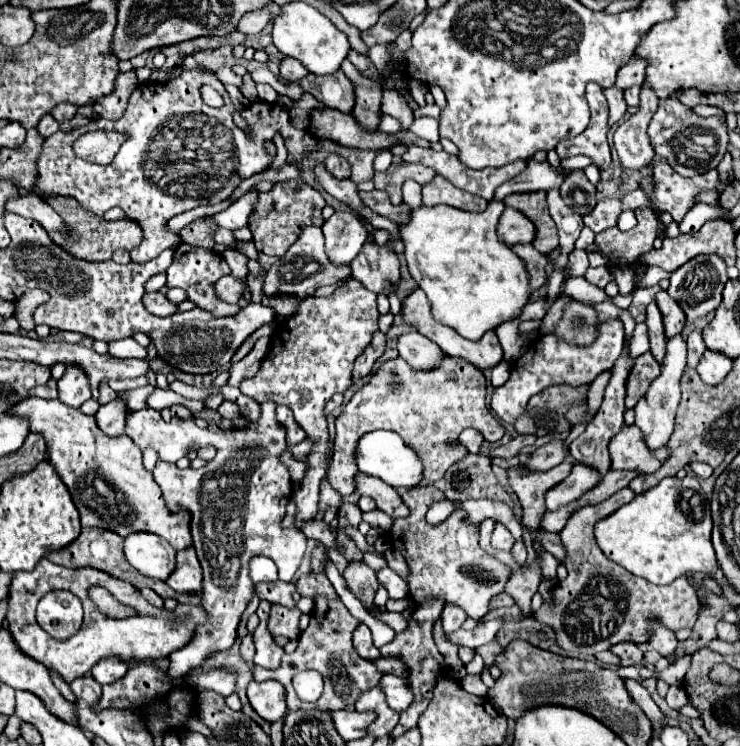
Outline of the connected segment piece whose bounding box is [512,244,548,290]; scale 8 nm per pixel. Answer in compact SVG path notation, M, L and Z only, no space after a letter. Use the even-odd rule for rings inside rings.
M514 244L512 250L526 262L526 268L530 272L530 288L538 290L546 282L546 264L548 258L538 252L532 244Z

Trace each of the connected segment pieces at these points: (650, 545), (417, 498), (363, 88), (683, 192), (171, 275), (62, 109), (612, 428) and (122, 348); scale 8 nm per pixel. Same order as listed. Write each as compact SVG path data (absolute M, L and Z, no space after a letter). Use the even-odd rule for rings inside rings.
M686 476L682 480L678 478L666 478L652 490L638 494L630 504L622 506L614 516L608 516L606 520L600 520L594 528L596 542L600 550L620 566L624 566L634 576L646 578L652 584L670 584L678 576L686 572L700 572L700 574L714 574L718 568L716 554L710 542L712 532L712 518L710 518L710 502L706 500L704 490L700 488L700 482L692 476Z
M418 486L410 488L402 496L404 504L410 508L410 516L394 520L388 540L392 548L400 550L408 564L408 586L410 596L420 604L426 596L442 596L446 602L462 606L462 610L474 618L482 620L492 608L490 598L504 592L504 586L510 578L510 568L500 560L492 558L478 544L478 526L468 522L466 510L456 510L446 522L430 526L426 522L426 512L434 502L444 500L442 492L436 486Z
M344 60L342 64L342 72L350 78L350 82L354 84L354 92L356 92L356 106L352 110L354 118L366 126L368 130L378 128L380 124L380 94L382 94L382 86L374 80L366 80L356 68L354 64L350 64L350 60Z
M666 160L654 162L654 182L654 204L668 212L676 222L682 222L684 214L696 204L696 196L700 192L724 192L724 184L718 178L718 170L694 178L684 178L676 174Z
M180 244L180 246L174 250L174 262L172 262L172 266L166 270L166 274L168 274L168 286L184 288L184 290L188 292L188 300L196 302L196 306L206 308L208 312L214 312L214 316L230 316L230 314L234 314L234 312L240 310L238 304L222 302L222 300L216 296L214 284L216 284L222 276L230 274L230 268L228 268L226 260L224 260L218 252L214 252L214 250Z
M58 104L50 114L52 114L52 118L54 118L58 124L62 124L62 122L70 120L70 118L76 114L76 108L74 108L72 104Z
M620 310L618 318L624 322L624 332L626 332L626 342L624 342L624 350L620 354L620 358L614 362L614 366L610 368L612 376L610 376L610 382L606 386L606 392L604 392L604 402L600 406L600 410L596 412L596 416L592 418L592 422L586 426L586 432L580 434L572 444L570 444L570 456L576 460L576 462L582 462L582 464L590 464L592 468L598 468L602 474L606 474L610 470L610 454L608 454L608 442L612 440L612 436L616 436L622 426L624 426L624 398L626 398L626 380L628 380L628 374L634 366L634 360L630 358L630 338L632 338L632 332L634 332L634 326L636 326L636 320L630 316L628 310Z
M120 338L108 342L108 354L114 358L146 358L148 352L134 338Z

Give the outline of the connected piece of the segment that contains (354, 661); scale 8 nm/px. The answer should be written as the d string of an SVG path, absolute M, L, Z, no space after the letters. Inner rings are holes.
M320 594L314 596L314 608L310 614L310 626L300 634L298 638L298 648L292 654L284 654L282 662L276 670L268 670L262 666L254 666L252 676L254 680L262 682L268 678L274 678L278 682L282 682L282 686L286 688L286 700L288 700L288 710L344 710L348 706L354 706L354 700L358 700L358 696L362 692L366 692L366 688L374 688L380 678L384 676L382 670L378 670L372 662L360 658L352 646L352 632L358 628L358 620L348 612L348 608L340 602L340 600L330 600L324 598ZM302 670L316 670L324 676L324 696L314 702L302 702L298 700L294 688L292 688L292 676L296 672Z

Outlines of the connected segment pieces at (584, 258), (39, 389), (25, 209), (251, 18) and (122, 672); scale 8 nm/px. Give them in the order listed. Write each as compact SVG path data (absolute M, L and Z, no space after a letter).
M574 250L570 254L570 260L566 264L566 268L570 268L570 274L572 276L584 276L584 272L588 270L588 254L586 250Z
M50 379L45 385L36 386L28 393L28 396L35 396L41 399L56 399L56 383L54 379Z
M16 194L12 198L6 200L4 208L8 212L16 212L20 216L38 220L48 232L52 230L62 230L62 218L46 204L46 200L42 200L40 196L34 194Z
M270 4L270 8L262 8L258 12L248 12L248 16L242 18L242 24L238 26L240 32L244 34L260 34L266 24L274 22L276 16L280 16L280 6L278 4Z
M108 656L104 660L100 660L94 668L92 668L92 676L100 682L100 684L112 684L120 678L126 676L128 672L128 662L124 662L118 656Z

